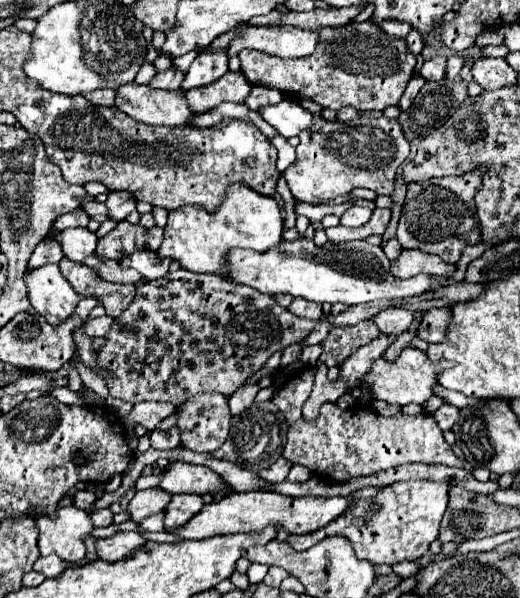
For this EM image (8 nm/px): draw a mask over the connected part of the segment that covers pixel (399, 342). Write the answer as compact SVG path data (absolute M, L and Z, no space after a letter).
M416 311L414 315L416 318L416 322L410 327L408 332L405 332L405 334L401 334L401 336L397 336L397 340L393 342L393 346L389 348L389 352L385 354L385 358L393 360L393 358L395 358L395 356L397 356L397 354L399 354L399 352L401 352L401 350L403 350L403 348L405 348L405 346L407 346L407 344L411 342L411 338L415 336L417 327L422 320L422 311Z

